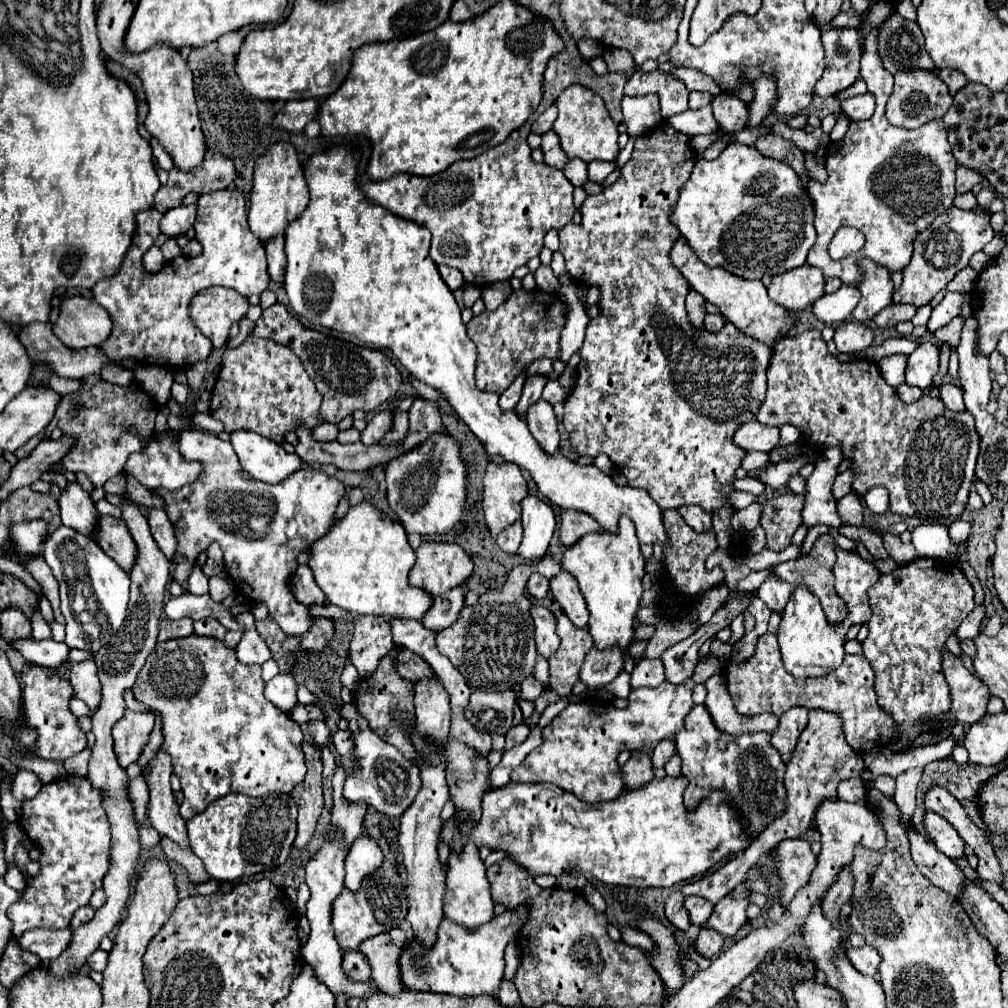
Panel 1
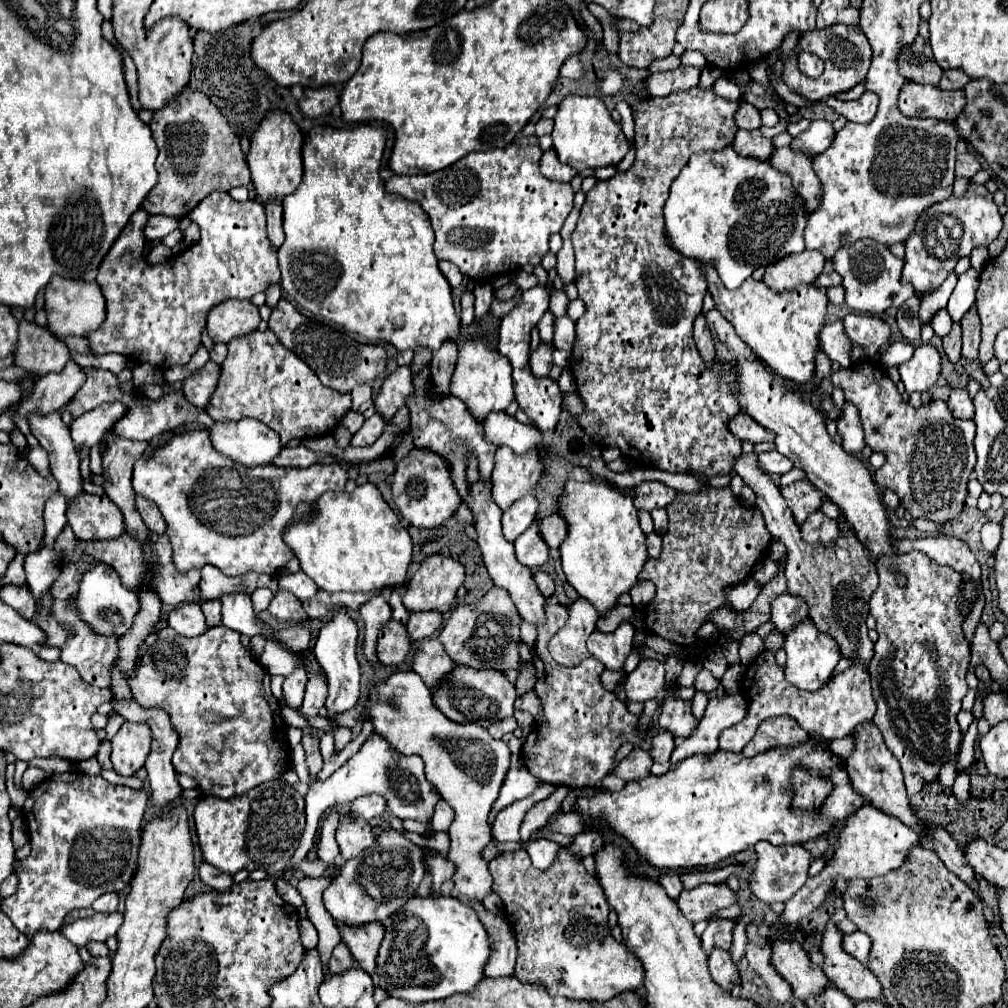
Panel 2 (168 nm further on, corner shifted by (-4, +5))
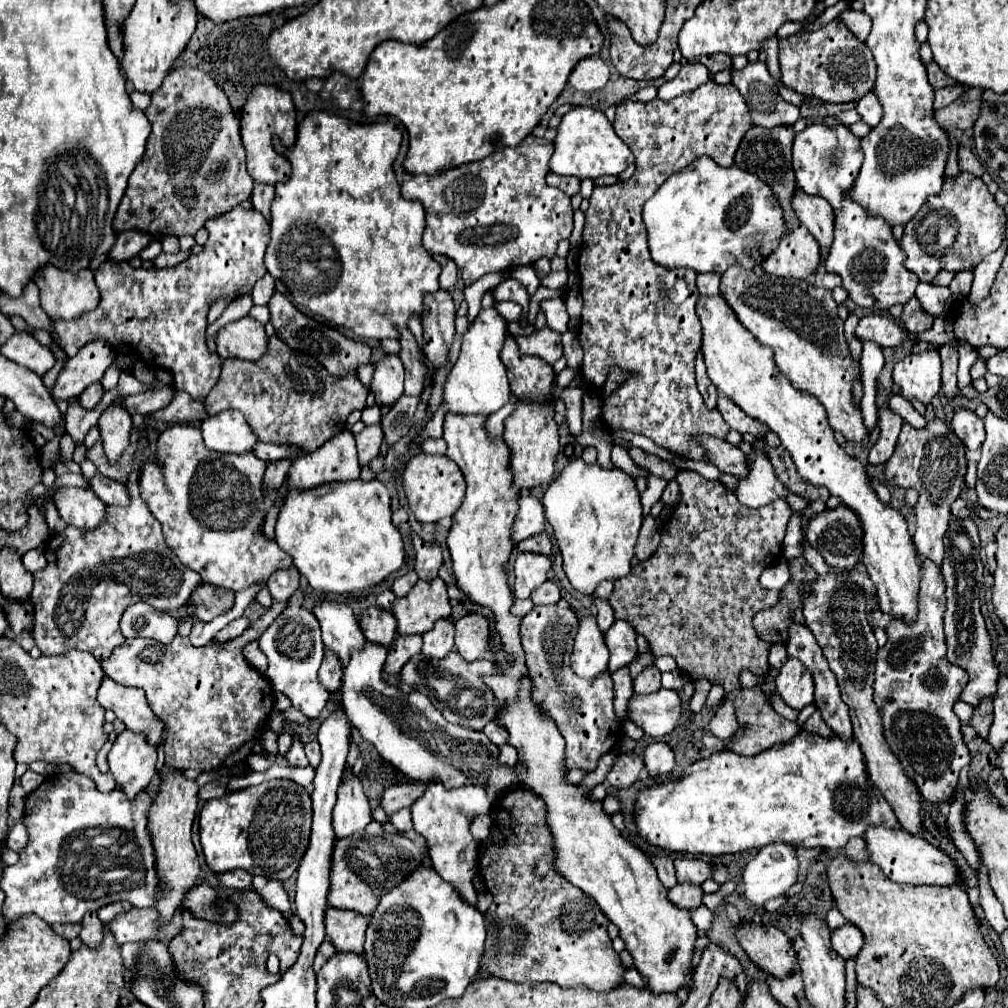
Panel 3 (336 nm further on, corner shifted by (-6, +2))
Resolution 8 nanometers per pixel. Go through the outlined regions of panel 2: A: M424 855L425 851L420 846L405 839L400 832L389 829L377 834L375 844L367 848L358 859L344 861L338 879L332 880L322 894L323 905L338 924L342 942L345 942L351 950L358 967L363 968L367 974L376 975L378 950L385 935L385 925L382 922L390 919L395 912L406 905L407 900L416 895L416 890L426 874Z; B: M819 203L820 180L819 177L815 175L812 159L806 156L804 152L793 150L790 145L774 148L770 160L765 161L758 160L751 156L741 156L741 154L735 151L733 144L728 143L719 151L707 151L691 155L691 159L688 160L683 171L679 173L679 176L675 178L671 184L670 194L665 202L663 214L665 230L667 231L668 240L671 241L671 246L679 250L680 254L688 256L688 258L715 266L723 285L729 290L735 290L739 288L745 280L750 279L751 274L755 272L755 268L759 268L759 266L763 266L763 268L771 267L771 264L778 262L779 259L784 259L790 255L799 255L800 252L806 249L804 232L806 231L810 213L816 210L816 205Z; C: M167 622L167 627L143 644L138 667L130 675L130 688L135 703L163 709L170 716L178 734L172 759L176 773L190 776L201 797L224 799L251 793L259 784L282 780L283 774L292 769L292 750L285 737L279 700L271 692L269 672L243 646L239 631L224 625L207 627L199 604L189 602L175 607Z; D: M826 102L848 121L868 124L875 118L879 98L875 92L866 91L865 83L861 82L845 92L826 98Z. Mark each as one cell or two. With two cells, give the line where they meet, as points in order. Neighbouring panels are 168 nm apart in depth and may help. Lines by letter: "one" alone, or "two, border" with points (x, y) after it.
A: two, border (381, 923), (370, 922), (362, 926), (338, 925)
B: two, border (769, 161), (790, 177), (795, 191), (810, 212)
C: two, border (168, 626), (184, 636), (198, 635), (207, 629)
D: two, border (866, 91), (857, 99), (844, 100), (835, 96)

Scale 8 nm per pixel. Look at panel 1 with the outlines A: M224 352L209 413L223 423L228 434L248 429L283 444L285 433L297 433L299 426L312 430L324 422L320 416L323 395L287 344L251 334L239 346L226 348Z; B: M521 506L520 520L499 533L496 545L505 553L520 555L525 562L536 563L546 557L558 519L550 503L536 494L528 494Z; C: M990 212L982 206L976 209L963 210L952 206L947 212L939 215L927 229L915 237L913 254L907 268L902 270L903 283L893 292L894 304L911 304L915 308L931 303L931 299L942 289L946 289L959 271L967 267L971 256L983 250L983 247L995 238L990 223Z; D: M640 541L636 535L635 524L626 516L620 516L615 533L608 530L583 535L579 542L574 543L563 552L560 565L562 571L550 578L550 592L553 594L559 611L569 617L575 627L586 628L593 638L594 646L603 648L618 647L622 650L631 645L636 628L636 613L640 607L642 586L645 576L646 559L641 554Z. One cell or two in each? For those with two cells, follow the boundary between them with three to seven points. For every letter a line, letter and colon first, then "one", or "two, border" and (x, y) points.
A: one
B: two, border (521, 519), (522, 536), (516, 554)
C: one
D: two, border (562, 570), (565, 570), (572, 576), (584, 599), (588, 613), (586, 627)

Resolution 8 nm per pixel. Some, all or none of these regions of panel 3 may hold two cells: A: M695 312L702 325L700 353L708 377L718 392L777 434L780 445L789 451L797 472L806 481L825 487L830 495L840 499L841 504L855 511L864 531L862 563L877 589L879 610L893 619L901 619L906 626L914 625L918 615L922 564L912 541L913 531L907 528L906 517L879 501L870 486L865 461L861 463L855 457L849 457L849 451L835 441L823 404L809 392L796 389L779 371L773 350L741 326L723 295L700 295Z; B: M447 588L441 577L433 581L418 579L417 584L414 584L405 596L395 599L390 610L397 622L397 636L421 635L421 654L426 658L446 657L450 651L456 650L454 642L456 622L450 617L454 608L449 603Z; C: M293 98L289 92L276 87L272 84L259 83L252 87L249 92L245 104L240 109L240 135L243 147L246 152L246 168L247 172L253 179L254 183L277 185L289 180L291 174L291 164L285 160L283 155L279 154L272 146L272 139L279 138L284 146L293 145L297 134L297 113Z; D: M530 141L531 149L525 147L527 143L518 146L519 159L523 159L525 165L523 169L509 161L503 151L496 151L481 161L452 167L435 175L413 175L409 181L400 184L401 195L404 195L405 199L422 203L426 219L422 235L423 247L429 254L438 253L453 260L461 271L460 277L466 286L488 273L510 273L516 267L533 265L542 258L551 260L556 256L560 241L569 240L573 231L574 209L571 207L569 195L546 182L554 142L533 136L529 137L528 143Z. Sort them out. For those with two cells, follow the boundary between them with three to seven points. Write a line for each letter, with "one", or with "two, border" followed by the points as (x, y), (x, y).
A: one
B: two, border (449, 616), (446, 615), (439, 618), (429, 630), (421, 635)
C: one
D: one

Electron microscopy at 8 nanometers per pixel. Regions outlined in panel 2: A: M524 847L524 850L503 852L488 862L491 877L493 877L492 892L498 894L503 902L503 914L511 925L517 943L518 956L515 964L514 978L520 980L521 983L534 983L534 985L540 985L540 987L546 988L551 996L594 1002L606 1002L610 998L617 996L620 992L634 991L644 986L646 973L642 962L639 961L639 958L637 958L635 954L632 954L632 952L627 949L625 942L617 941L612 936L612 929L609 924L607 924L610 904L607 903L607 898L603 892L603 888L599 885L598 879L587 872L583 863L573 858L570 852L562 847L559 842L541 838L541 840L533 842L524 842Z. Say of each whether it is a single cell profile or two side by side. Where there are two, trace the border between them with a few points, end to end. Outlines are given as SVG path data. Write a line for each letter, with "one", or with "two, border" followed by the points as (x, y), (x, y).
A: two, border (561, 846), (557, 857), (543, 870), (531, 862), (524, 848)

